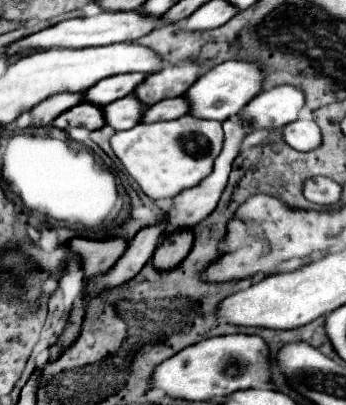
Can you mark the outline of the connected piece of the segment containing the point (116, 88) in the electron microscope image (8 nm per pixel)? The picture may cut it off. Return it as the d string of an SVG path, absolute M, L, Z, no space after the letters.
M142 73L106 77L106 79L98 81L96 85L92 85L90 89L86 89L86 97L82 97L82 101L90 101L90 103L102 107L106 103L112 103L116 99L130 95L134 91L134 87L144 79L146 79L146 75L142 75Z

